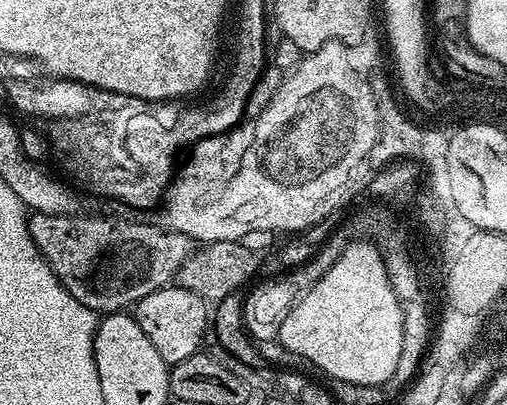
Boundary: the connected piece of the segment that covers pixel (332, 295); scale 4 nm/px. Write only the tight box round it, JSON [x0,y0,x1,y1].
[277,241,403,388]

